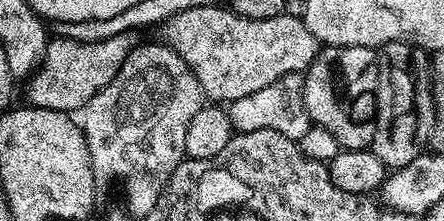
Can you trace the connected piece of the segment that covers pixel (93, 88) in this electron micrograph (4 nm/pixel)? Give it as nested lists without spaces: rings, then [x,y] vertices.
[[[130,30],[99,42],[50,39],[45,45],[45,54],[39,67],[28,77],[28,103],[35,108],[50,108],[70,114],[80,113],[85,104],[91,102],[91,98],[95,98],[95,94],[99,94],[99,90],[103,90],[103,86],[107,86],[111,78],[115,78],[119,66],[138,43],[137,36],[136,31]]]

